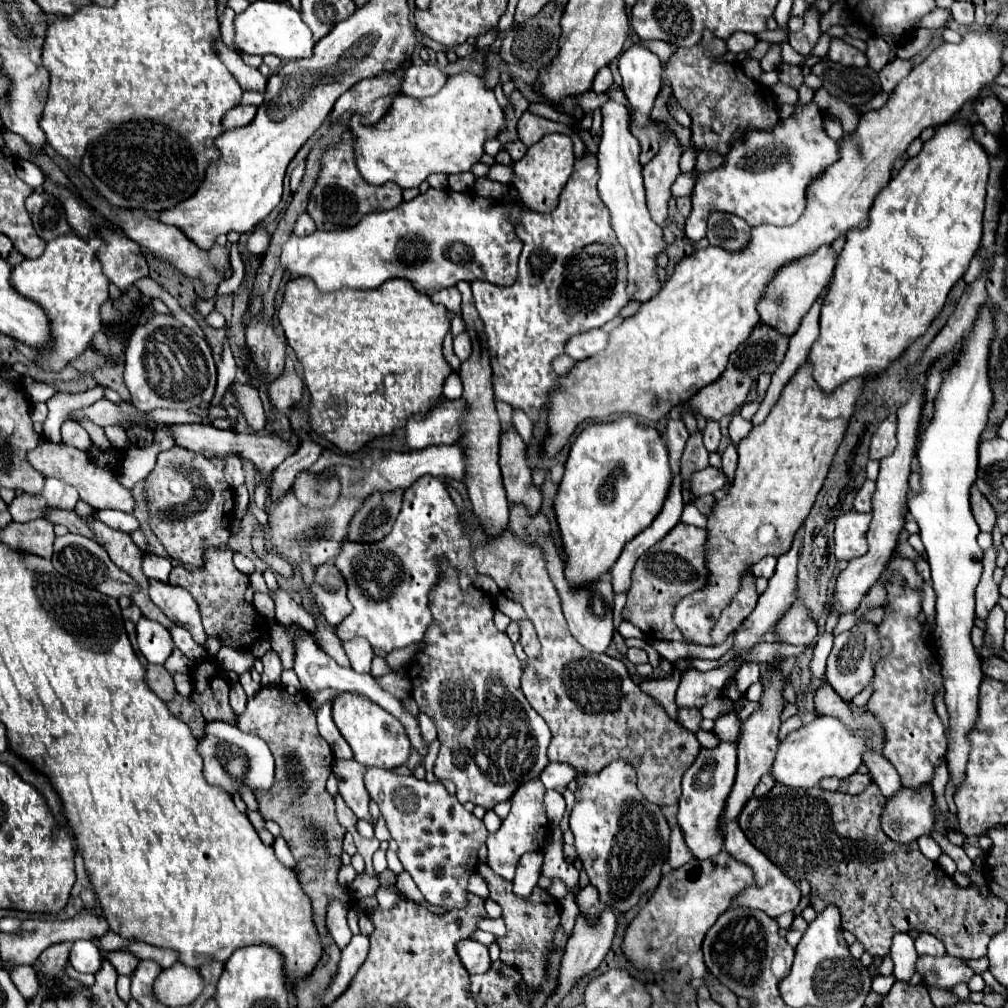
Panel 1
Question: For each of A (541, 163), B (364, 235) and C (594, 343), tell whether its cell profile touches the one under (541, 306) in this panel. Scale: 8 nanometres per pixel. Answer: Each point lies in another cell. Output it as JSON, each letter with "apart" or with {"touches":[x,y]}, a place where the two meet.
{"A":{"touches":[559,195]},"B":{"touches":[517,266]},"C":{"touches":[578,332]}}

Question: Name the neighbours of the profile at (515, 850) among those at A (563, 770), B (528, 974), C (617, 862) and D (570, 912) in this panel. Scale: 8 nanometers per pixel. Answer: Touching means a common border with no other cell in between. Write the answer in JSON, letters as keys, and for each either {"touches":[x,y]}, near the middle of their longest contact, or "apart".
{"A":{"touches":[541,782]},"B":{"touches":[496,873]},"C":"apart","D":"apart"}

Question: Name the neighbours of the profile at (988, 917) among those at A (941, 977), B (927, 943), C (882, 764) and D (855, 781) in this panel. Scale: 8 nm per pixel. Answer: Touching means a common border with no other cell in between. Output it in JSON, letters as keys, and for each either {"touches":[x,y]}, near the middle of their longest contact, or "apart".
{"A":{"touches":[956,956]},"B":{"touches":[936,938]},"C":{"touches":[879,789]},"D":{"touches":[859,792]}}

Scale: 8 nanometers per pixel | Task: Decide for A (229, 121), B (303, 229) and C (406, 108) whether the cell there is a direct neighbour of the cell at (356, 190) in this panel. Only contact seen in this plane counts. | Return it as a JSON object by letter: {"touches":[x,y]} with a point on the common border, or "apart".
{"A":"apart","B":{"touches":[312,219]},"C":{"touches":[360,173]}}

